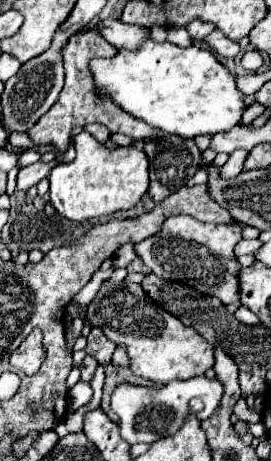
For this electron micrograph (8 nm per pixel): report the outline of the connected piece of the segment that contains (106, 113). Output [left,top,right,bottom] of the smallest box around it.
[28,29,162,151]

